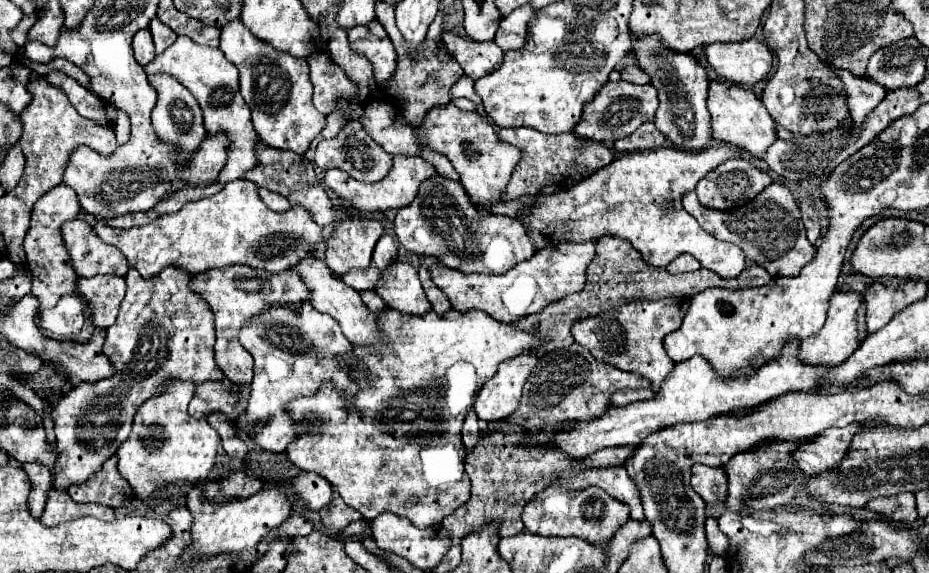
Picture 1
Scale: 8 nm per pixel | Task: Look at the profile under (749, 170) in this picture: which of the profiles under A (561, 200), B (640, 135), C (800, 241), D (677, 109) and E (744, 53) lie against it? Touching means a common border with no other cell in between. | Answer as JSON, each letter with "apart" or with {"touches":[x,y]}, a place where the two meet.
{"A":{"touches":[713,170]},"B":"apart","C":{"touches":[731,208]},"D":"apart","E":"apart"}

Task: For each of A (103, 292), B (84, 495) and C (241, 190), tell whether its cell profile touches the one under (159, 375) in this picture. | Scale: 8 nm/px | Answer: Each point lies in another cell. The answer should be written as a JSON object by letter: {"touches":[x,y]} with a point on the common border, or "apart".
{"A":{"touches":[119,304]},"B":{"touches":[84,481]},"C":{"touches":[160,271]}}

